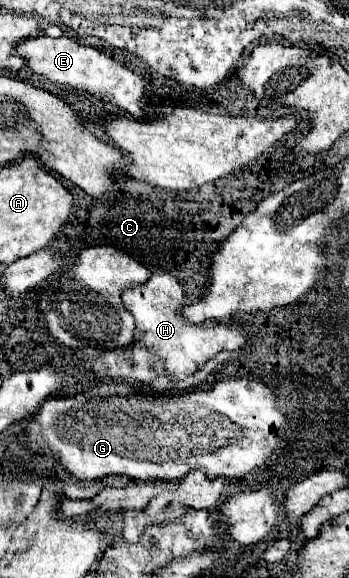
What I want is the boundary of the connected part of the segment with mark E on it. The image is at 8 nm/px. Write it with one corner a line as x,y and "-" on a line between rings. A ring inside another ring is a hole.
40,34
36,38
20,42
16,46
16,52
28,60
30,70
46,76
52,82
68,84
76,90
88,92
88,94
102,98
102,100
108,100
108,102
124,108
126,112
130,112
136,118
146,118
146,114
148,114
146,104
142,102
142,98
146,94
144,78
140,74
136,74
134,70
118,64
114,58
98,52
92,46
82,46
74,40
50,38
46,34

